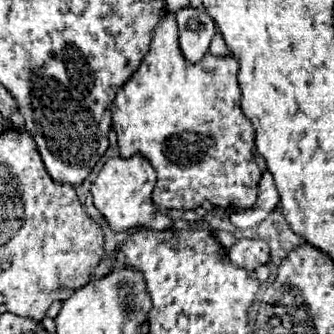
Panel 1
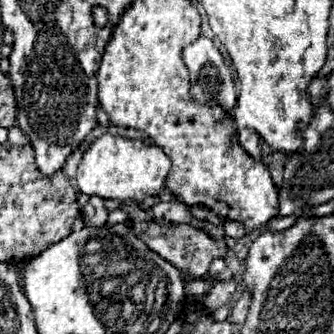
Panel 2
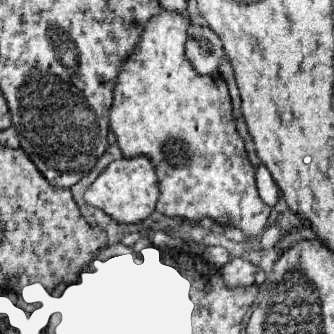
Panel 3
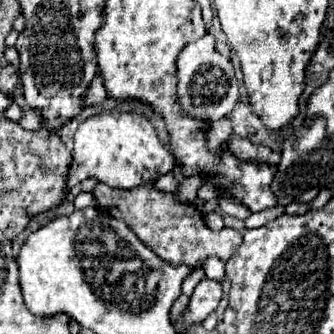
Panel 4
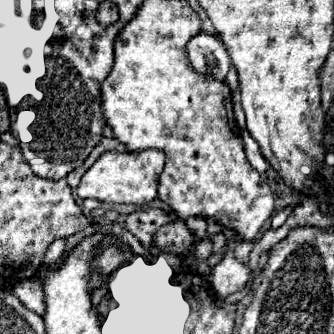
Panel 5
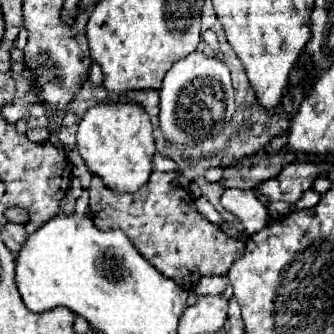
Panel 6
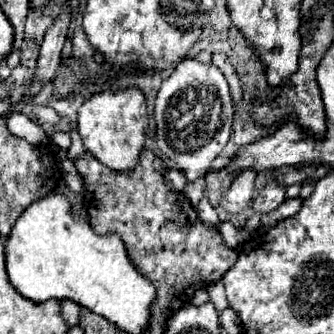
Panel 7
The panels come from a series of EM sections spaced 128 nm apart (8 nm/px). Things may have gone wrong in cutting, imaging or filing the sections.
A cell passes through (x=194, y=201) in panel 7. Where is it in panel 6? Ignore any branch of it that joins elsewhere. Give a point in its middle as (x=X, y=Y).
(x=205, y=208)

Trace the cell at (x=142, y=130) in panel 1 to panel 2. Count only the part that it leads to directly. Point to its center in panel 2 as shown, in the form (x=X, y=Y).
(x=143, y=85)

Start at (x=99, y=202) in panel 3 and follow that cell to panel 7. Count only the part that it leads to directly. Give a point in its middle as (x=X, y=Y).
(x=113, y=127)

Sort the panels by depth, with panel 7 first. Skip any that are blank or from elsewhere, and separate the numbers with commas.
7, 6, 4, 2, 5, 3, 1

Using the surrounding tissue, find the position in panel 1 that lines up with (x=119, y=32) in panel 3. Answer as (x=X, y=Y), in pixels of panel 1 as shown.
(x=120, y=22)

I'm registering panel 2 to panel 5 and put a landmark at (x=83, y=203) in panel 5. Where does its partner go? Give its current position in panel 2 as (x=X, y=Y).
(x=85, y=206)

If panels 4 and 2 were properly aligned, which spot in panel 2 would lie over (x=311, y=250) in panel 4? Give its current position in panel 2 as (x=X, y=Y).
(x=316, y=252)

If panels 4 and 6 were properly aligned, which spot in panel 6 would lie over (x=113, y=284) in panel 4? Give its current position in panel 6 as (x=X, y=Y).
(x=120, y=294)

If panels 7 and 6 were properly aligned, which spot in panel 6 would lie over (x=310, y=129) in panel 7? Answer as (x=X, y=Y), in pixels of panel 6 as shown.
(x=309, y=127)

